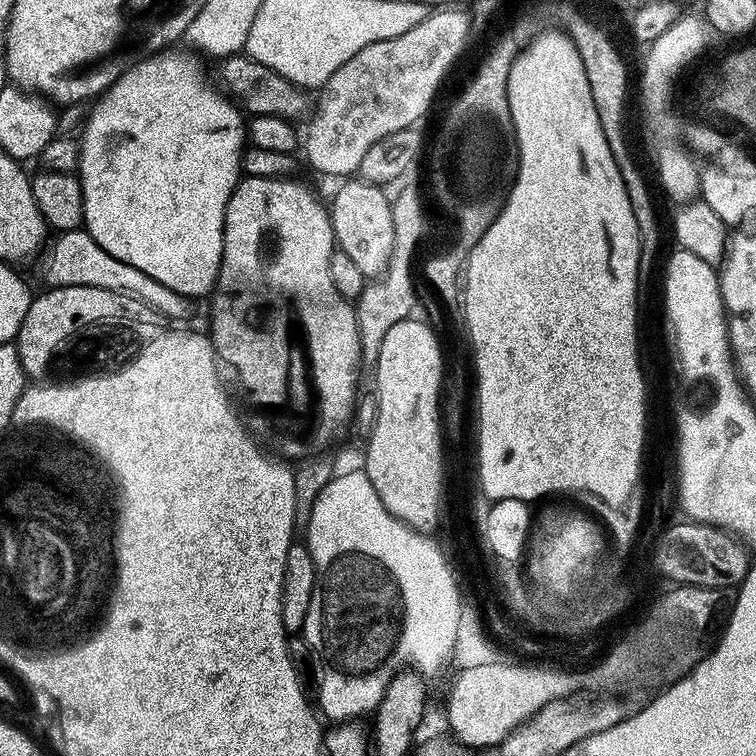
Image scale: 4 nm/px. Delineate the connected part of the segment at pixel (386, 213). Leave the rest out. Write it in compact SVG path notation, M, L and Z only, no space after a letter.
M352 178L336 192L330 203L332 234L339 251L350 256L366 278L375 278L388 267L393 249L394 226L392 225L392 202L379 184L369 184L363 178Z

